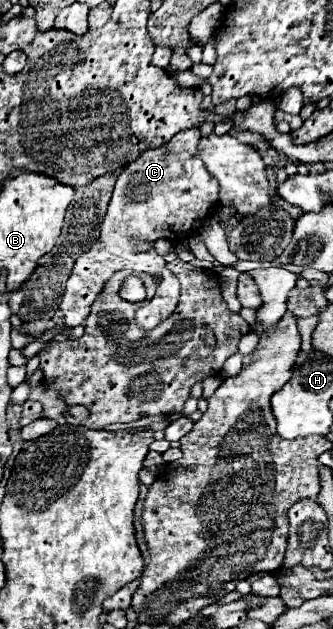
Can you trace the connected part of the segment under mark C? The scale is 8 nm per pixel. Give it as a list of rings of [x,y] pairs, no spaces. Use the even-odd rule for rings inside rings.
[[[200,128],[182,130],[168,144],[142,152],[122,170],[100,228],[100,236],[88,252],[76,258],[68,278],[60,302],[60,310],[66,314],[68,326],[80,326],[84,322],[94,298],[100,294],[108,278],[118,270],[140,270],[161,279],[156,296],[136,312],[136,324],[140,328],[154,328],[174,312],[180,296],[180,284],[176,276],[170,274],[164,258],[156,254],[154,242],[158,238],[166,238],[170,242],[182,242],[190,238],[200,230],[202,222],[218,204],[218,180],[204,168],[196,148],[198,140]],[[140,242],[150,242],[150,248],[138,250],[136,246]]]

